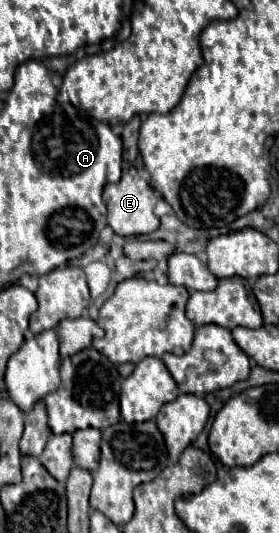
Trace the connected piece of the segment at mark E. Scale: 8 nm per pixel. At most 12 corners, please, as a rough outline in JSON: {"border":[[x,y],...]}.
{"border":[[135,168],[107,184],[107,222],[119,236],[151,234],[157,194]]}

